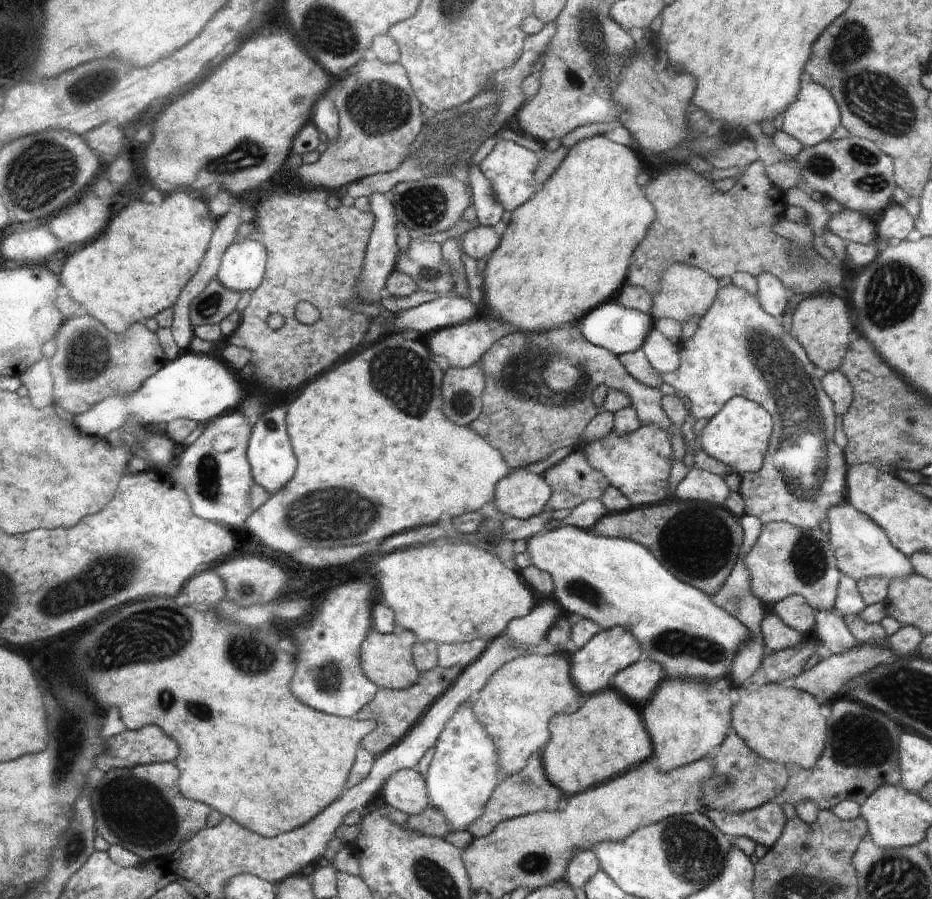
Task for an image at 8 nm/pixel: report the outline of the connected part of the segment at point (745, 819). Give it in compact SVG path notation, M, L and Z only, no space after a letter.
M775 800L750 811L708 811L706 815L732 841L747 836L768 849L780 838L787 821L782 807Z

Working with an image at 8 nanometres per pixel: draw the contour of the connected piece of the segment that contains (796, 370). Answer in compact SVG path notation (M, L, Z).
M730 283L719 288L710 310L701 316L698 329L691 338L679 344L681 361L675 371L660 373L665 389L678 394L686 402L692 416L712 419L735 396L763 405L776 416L776 432L772 431L772 448L768 447L768 464L758 472L741 475L739 493L744 501L744 514L754 515L762 524L787 522L801 529L814 530L827 518L828 510L846 500L847 459L835 442L836 413L834 403L823 389L820 370L807 355L799 340L782 326L781 318L768 314L757 295Z

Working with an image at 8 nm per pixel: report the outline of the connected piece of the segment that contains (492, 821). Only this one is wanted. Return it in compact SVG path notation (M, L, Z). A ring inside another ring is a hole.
M532 756L532 760L527 760L528 768L518 771L503 777L503 779L496 785L492 796L484 805L482 814L467 826L467 831L474 838L484 838L490 835L491 832L498 826L498 824L508 819L516 817L528 816L535 812L556 812L558 802L560 802L560 790L556 786L550 784L550 780L544 774L540 756Z

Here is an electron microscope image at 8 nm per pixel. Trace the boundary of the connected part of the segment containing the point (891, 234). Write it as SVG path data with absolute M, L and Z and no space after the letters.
M893 202L884 210L878 233L891 241L903 241L914 228L915 218L906 211L904 206Z

